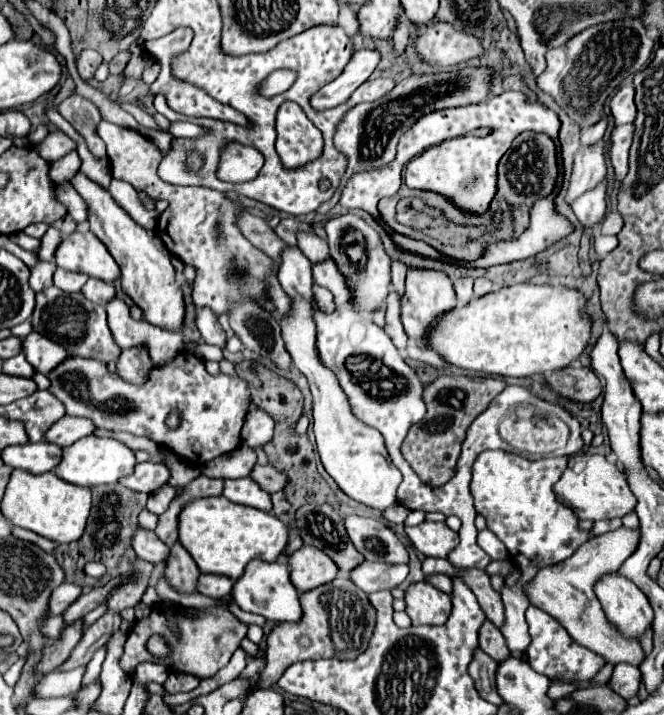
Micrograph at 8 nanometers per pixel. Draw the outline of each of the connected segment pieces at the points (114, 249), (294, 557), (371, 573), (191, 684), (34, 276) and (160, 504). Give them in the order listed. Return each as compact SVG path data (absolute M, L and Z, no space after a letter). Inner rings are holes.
M82 172L72 176L74 190L84 198L88 204L88 222L90 230L106 244L108 252L116 260L116 264L122 270L122 292L142 310L144 320L162 326L164 330L182 330L184 328L184 316L186 316L186 304L180 284L176 282L174 266L170 264L170 252L166 246L162 246L162 238L158 238L156 232L144 230L138 226L128 212L116 204L116 200L108 194L106 188L102 188L98 182L90 180Z
M302 546L294 554L288 556L290 578L298 592L308 592L322 584L328 584L336 578L336 564L322 554L322 550L312 546Z
M362 562L354 568L350 578L366 594L378 590L392 590L408 576L408 564L386 564L386 562Z
M170 672L168 680L164 682L164 690L166 690L166 696L170 696L170 694L178 694L178 692L190 692L190 690L194 690L198 684L200 684L200 680L194 678L194 676Z
M38 262L30 274L30 288L34 292L42 292L44 288L50 288L54 270L56 270L56 262Z
M165 484L156 492L150 494L146 507L155 515L160 516L168 509L169 504L175 495L175 488Z

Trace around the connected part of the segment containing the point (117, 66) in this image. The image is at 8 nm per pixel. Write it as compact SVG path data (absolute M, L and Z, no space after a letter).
M126 50L126 52L120 52L118 56L114 56L114 58L110 60L110 74L112 74L112 76L116 76L118 72L124 72L124 66L126 66L126 62L128 62L128 58L126 58L124 54L128 54L128 58L130 58L130 52Z

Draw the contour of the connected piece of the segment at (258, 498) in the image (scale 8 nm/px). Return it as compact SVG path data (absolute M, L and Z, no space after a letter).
M248 476L238 478L238 480L226 480L222 494L236 504L244 504L244 506L252 506L252 508L258 508L258 510L264 510L264 512L272 512L270 494L264 492Z

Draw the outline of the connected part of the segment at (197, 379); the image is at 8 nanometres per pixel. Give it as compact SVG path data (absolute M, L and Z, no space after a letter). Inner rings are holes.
M190 350L180 352L162 368L154 368L142 386L126 384L116 374L110 374L104 362L92 358L66 358L66 362L60 362L48 374L48 380L48 390L66 406L66 414L90 418L96 428L146 436L196 466L204 466L212 458L240 446L240 428L248 412L246 382L226 374L210 376L204 368L204 360ZM174 408L182 412L182 424L170 430L164 420Z

